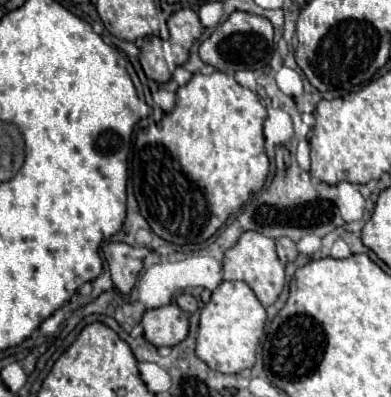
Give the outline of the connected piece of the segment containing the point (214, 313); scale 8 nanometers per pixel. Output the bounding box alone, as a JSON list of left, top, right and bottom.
[196,282,266,374]

